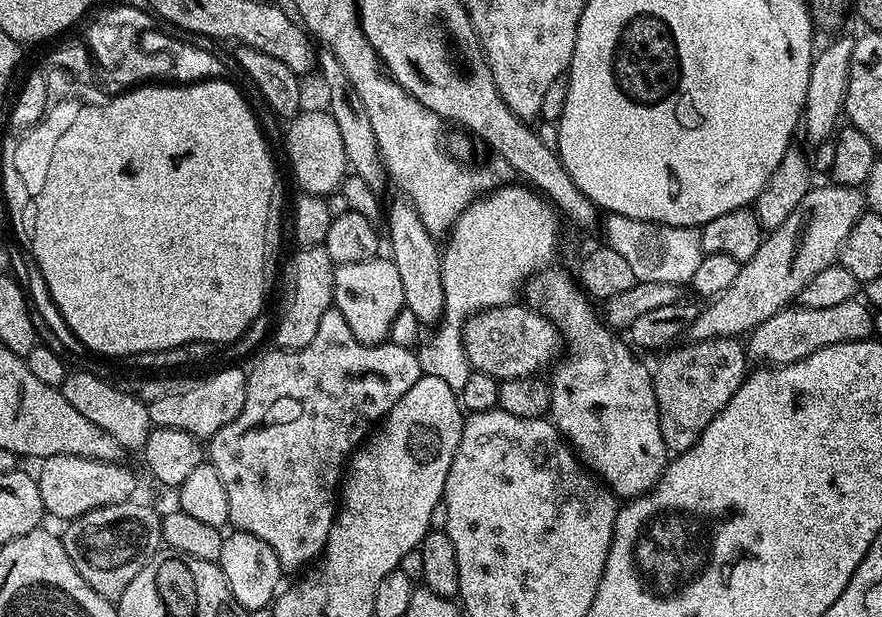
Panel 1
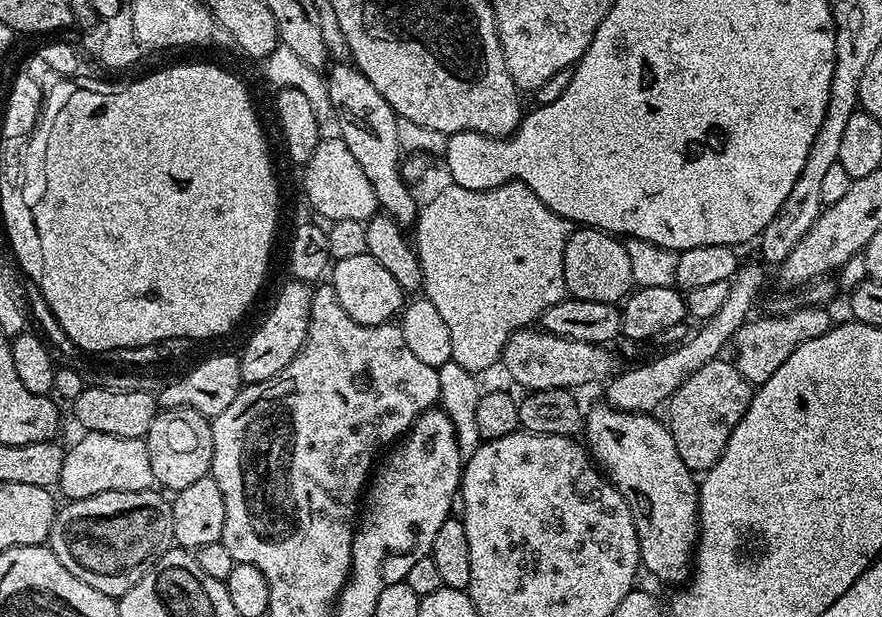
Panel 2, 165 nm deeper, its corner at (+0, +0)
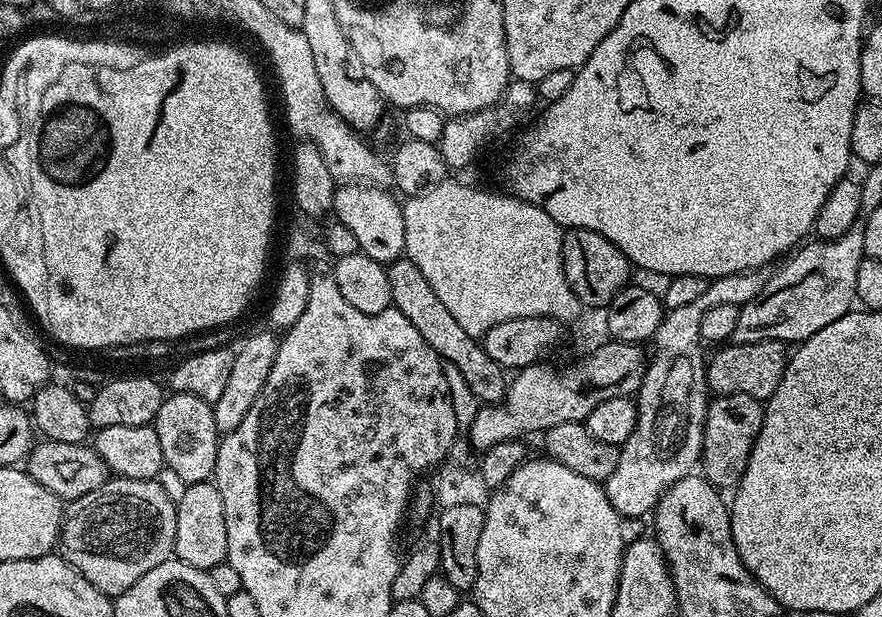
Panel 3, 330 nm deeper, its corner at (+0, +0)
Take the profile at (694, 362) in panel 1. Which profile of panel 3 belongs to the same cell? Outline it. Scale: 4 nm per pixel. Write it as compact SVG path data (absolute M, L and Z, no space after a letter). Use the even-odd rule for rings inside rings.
M750 394L716 396L709 403L704 419L704 449L700 451L699 462L704 479L710 481L718 490L735 489L742 474L746 474L752 447L762 430L763 421L764 404L750 398Z

